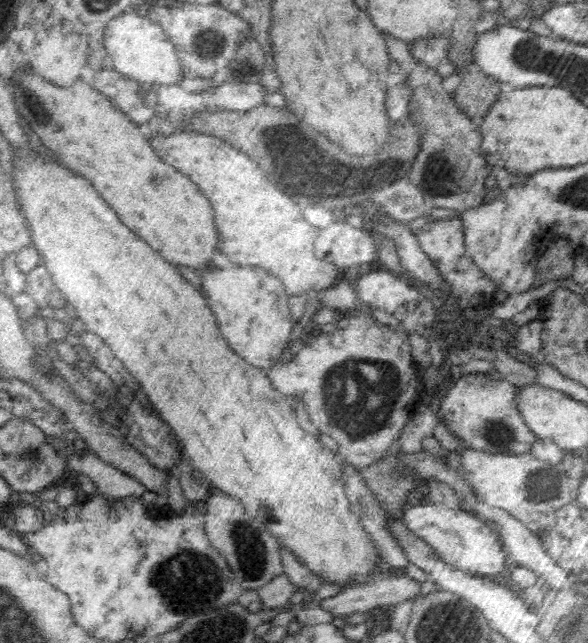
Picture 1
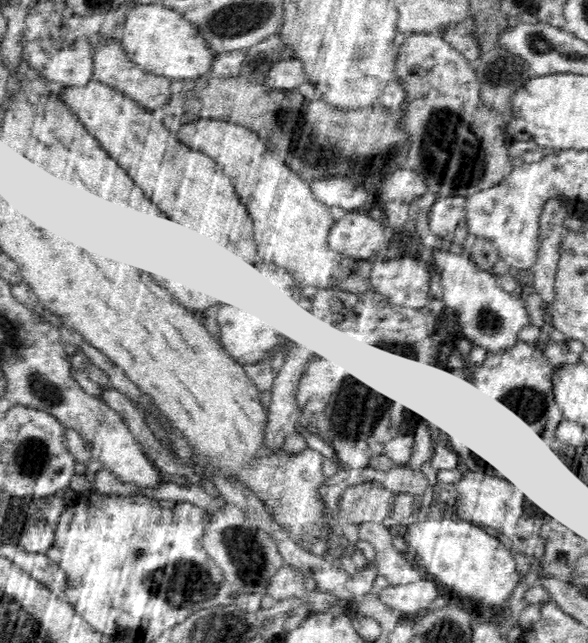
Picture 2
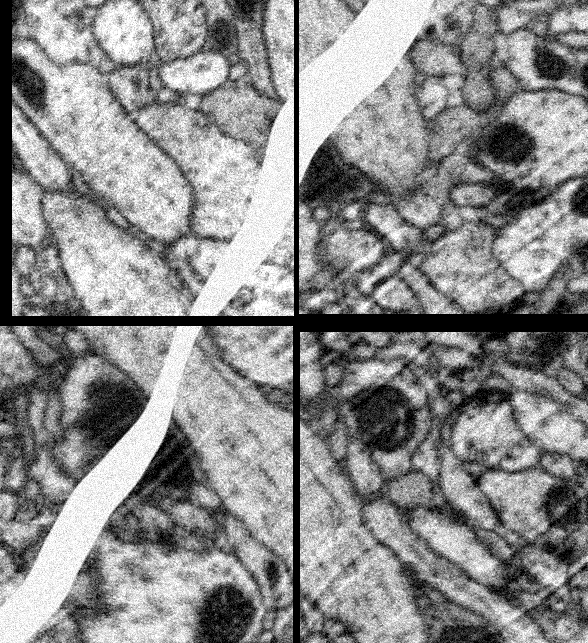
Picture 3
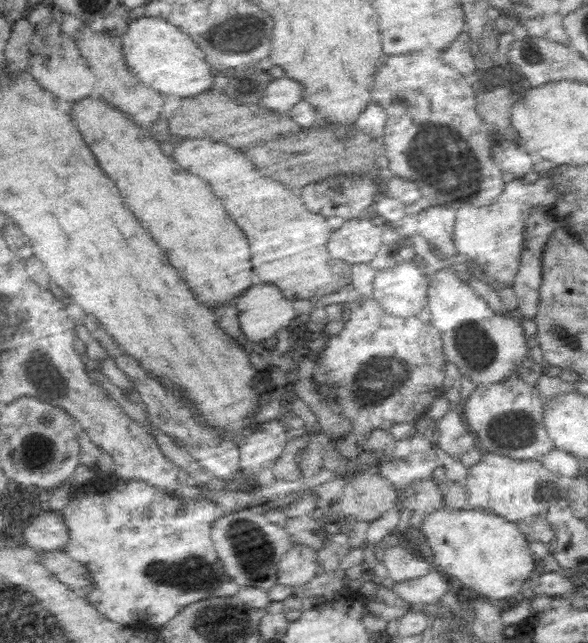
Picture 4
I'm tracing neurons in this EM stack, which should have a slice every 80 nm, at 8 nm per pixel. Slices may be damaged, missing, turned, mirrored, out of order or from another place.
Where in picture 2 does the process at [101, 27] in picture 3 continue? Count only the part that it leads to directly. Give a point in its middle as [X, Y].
[159, 41]

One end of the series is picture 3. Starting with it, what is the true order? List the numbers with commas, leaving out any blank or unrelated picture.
3, 1, 2, 4

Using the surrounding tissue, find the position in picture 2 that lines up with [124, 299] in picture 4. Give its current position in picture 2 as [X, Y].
[114, 316]

